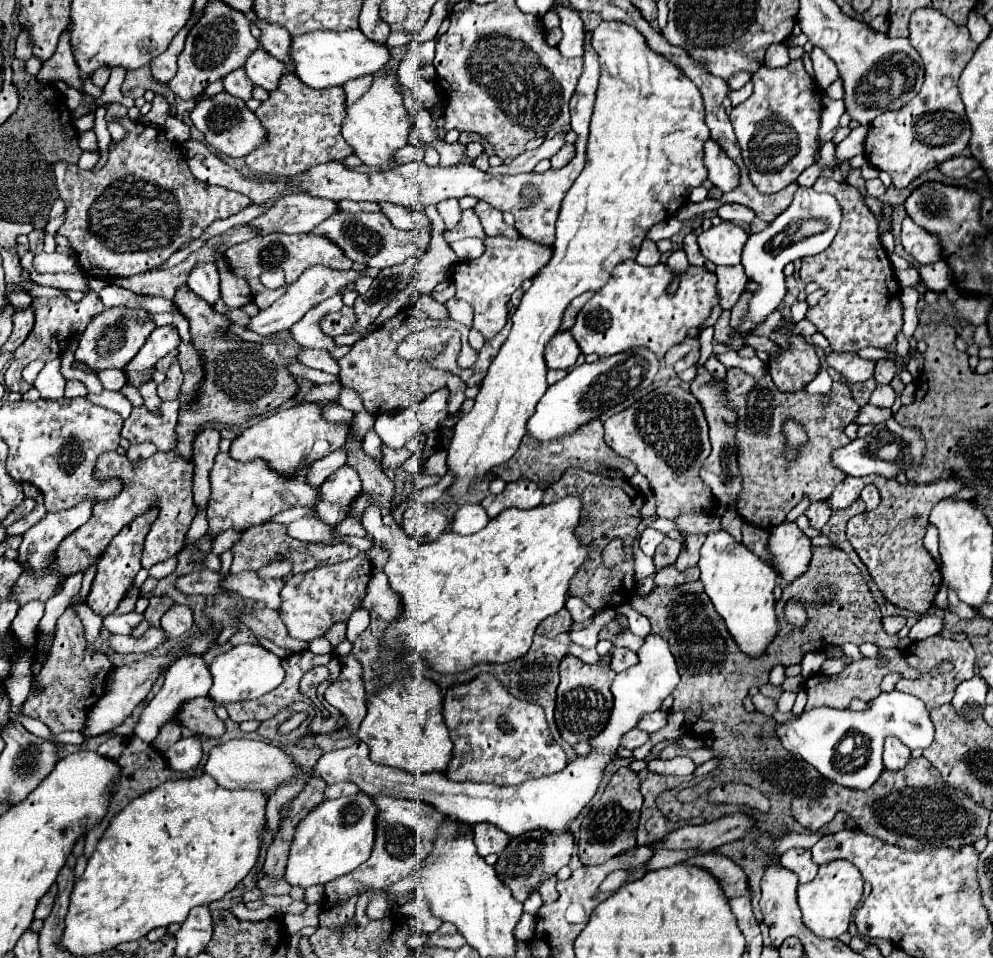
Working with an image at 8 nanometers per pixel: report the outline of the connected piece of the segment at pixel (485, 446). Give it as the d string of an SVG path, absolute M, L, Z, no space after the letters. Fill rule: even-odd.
M603 22L595 28L593 48L599 54L601 78L597 88L597 102L591 116L587 160L585 168L563 198L557 218L557 232L553 242L553 258L535 278L531 288L523 294L517 312L513 314L511 334L493 358L487 376L481 382L481 390L475 398L471 412L467 412L453 430L453 438L447 446L447 470L455 476L447 494L463 498L475 484L481 484L495 466L507 462L519 448L525 436L527 420L533 416L537 402L547 390L545 382L545 344L561 326L561 316L569 302L587 290L599 290L607 284L611 270L629 258L639 254L639 246L645 240L651 226L675 216L677 208L689 198L689 192L707 178L703 164L703 146L709 140L709 128L705 124L703 98L697 86L667 58L655 54L643 34L627 22Z

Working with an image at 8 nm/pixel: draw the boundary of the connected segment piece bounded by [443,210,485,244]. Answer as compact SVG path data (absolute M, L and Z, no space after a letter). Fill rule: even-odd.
M463 210L459 224L451 230L445 230L443 238L445 238L447 244L451 244L451 242L461 240L461 238L485 238L485 232L483 232L483 226L481 226L475 212L473 210Z

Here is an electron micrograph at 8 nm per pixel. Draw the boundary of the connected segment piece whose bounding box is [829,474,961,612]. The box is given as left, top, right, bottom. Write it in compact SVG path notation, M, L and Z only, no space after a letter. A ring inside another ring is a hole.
M874 474L860 478L847 476L829 496L829 506L833 510L847 508L859 498L863 486L869 483L876 485L881 492L881 504L871 512L853 516L847 524L847 538L857 550L863 564L869 568L869 574L873 576L879 590L885 594L889 602L907 610L927 612L941 584L939 564L923 548L923 538L929 524L927 518L935 504L955 494L957 490L961 490L961 482L955 478L949 478L949 480L939 480L939 482L921 484L921 486L913 486L913 484L901 486L895 478L887 480L887 478L877 477L882 476Z

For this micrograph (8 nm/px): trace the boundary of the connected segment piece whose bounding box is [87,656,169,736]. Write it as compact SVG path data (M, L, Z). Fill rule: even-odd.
M159 656L159 658L145 658L141 662L135 662L135 664L129 664L129 666L121 666L117 668L115 672L115 678L113 678L113 688L109 692L109 696L103 696L91 710L91 718L87 720L89 724L89 734L91 736L99 736L99 734L107 734L107 732L113 732L131 712L133 708L145 700L145 696L149 694L155 678L159 676L159 670L163 666L169 664L169 658L165 656Z

